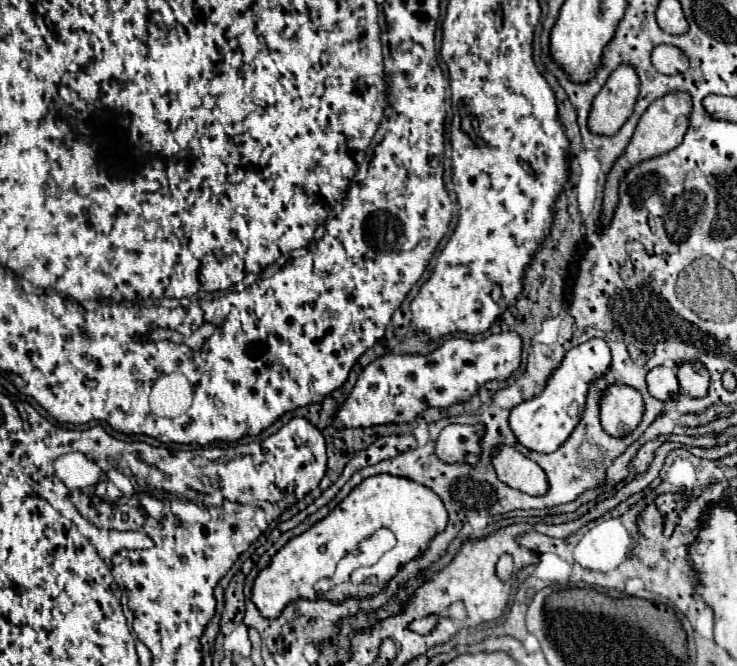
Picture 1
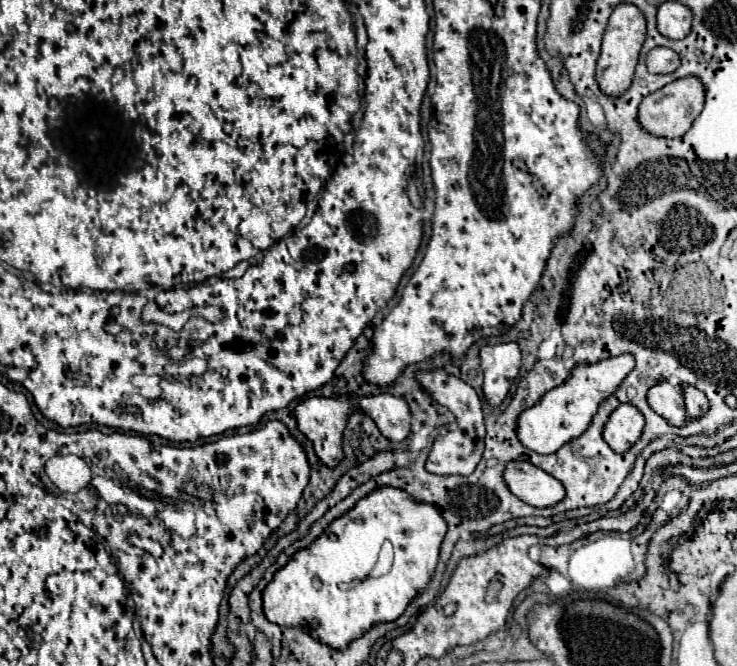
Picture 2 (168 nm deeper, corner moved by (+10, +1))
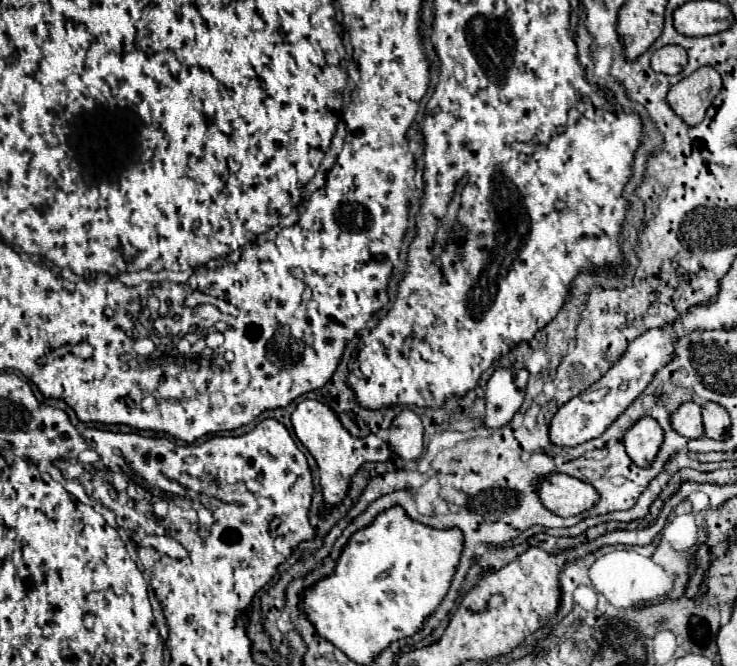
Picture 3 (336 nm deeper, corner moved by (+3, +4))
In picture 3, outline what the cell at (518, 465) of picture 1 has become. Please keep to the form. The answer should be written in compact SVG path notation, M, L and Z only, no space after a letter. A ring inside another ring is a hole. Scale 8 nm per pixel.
M561 473L539 481L539 497L541 503L559 517L579 515L599 501L599 493L593 485Z

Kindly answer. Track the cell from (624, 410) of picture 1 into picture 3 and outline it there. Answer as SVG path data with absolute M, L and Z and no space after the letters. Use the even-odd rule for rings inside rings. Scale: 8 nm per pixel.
M651 417L635 423L635 427L631 427L631 431L627 431L625 435L627 455L633 459L637 467L649 467L655 455L659 453L661 445L663 445L663 429Z

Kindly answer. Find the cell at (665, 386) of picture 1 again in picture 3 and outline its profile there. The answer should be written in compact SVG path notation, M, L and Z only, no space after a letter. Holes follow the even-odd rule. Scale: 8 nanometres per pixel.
M683 403L679 411L675 411L675 415L671 417L671 425L679 435L687 439L699 439L705 435L701 407L697 403Z

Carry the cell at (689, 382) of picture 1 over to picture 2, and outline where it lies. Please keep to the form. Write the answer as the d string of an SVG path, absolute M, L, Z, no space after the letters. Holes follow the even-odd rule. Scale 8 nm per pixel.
M684 384L684 386L680 386L680 394L684 396L688 416L696 418L696 416L704 414L704 410L708 410L708 400L706 400L704 392L700 392L698 388L694 388L690 384Z

